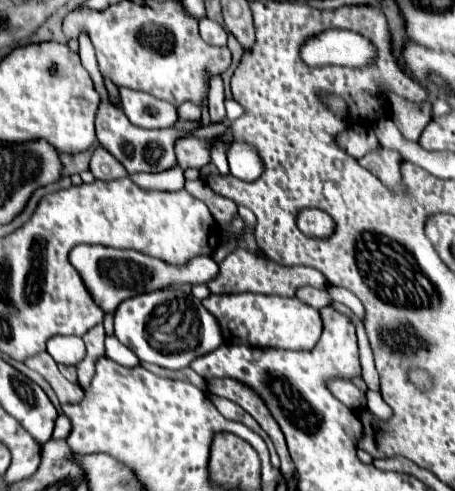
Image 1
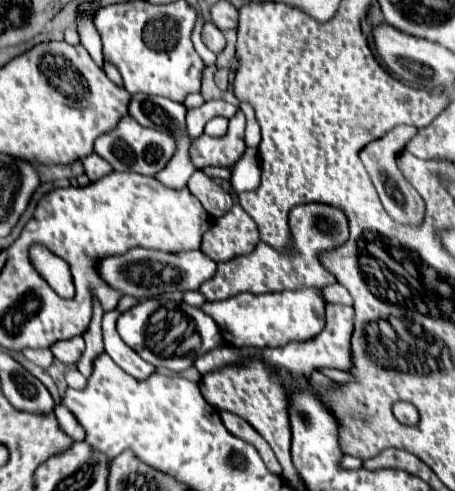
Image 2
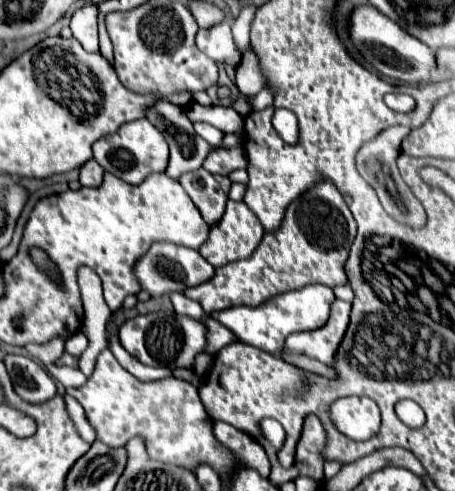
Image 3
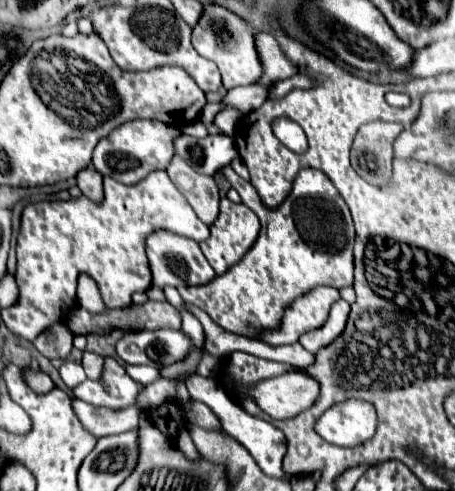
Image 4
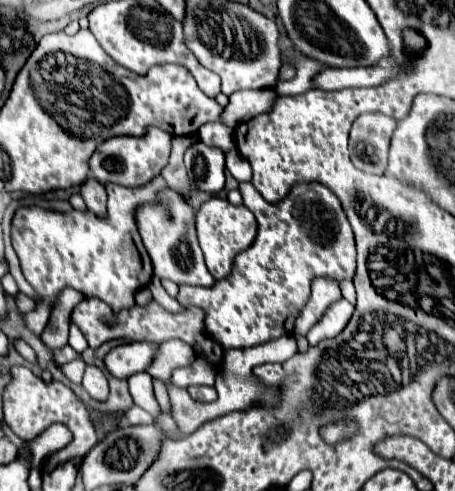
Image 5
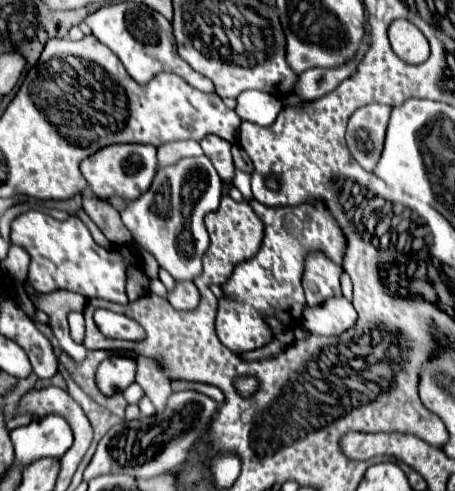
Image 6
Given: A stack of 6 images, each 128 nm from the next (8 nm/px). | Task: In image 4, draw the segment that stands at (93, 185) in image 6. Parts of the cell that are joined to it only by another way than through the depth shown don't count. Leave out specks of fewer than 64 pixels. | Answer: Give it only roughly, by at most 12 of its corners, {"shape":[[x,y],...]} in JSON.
{"shape":[[134,120],[98,142],[92,166],[122,184],[164,170],[172,126]]}

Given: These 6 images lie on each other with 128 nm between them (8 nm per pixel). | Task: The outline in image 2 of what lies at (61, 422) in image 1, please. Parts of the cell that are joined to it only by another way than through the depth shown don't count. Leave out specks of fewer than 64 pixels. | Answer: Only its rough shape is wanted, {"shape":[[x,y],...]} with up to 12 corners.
{"shape":[[56,404],[60,428],[74,440],[84,440],[84,428],[66,406]]}

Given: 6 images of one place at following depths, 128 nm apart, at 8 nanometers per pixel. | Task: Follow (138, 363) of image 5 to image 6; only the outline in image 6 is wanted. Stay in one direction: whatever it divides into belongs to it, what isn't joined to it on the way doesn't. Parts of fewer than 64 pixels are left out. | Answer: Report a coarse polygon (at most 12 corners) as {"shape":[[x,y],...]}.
{"shape":[[106,358],[96,370],[104,396],[126,390],[136,376],[136,362]]}

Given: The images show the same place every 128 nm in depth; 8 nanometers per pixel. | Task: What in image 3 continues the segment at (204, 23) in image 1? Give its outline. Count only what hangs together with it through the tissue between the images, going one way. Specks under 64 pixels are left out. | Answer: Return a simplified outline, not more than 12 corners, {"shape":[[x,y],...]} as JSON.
{"shape":[[228,22],[198,30],[196,46],[218,64],[240,64]]}

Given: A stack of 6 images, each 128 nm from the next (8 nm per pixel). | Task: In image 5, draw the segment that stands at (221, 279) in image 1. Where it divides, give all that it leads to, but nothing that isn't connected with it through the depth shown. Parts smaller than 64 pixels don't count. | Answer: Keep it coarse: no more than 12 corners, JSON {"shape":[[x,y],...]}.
{"shape":[[318,182],[258,220],[228,280],[180,286],[224,348],[290,336],[310,282],[352,280],[340,200]]}

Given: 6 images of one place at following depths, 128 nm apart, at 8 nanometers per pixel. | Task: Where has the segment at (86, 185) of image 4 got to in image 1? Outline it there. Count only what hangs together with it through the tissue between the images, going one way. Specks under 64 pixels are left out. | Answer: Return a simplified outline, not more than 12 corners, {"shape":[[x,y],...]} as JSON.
{"shape":[[100,146],[92,154],[90,172],[98,180],[116,180],[126,170]]}

